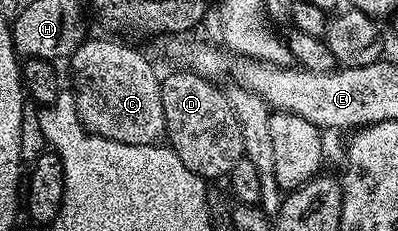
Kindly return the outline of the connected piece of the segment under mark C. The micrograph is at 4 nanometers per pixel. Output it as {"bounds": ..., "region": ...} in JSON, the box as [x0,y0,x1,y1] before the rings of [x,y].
{"bounds":[69,38,167,145],"region":[[[115,38],[84,39],[69,58],[75,74],[73,86],[76,112],[84,128],[93,136],[111,138],[127,145],[162,145],[167,138],[166,118],[163,115],[161,78],[144,54]]]}

